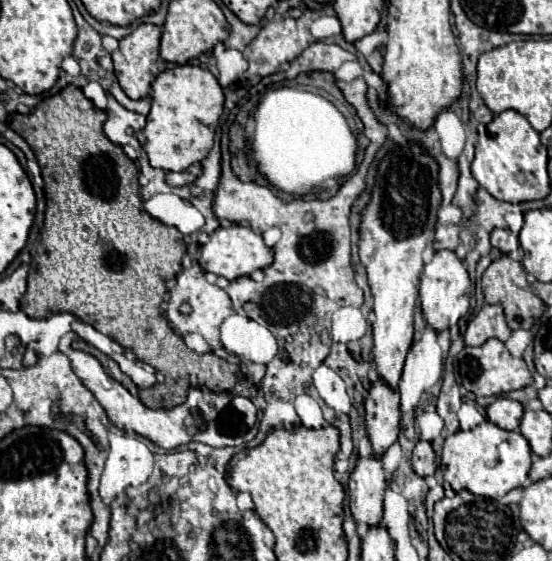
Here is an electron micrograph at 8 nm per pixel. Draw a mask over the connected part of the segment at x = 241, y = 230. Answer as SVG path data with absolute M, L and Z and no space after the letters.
M242 224L218 228L214 234L210 234L210 240L208 240L208 244L204 244L202 254L200 254L200 266L206 272L224 276L226 280L236 280L240 276L248 276L254 270L266 268L270 264L272 264L272 250L264 244L262 234L258 234L252 228L242 226Z

